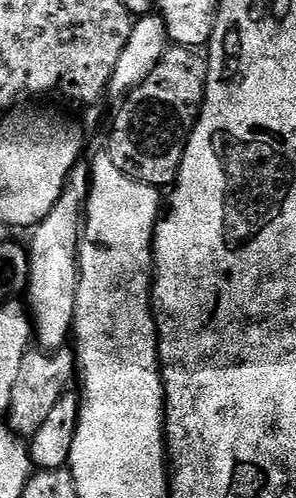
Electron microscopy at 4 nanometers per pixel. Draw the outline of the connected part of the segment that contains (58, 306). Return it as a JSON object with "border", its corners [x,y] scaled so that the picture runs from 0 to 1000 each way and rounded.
{"border":[[[284,329],[257,331],[223,361],[209,394],[196,394],[196,410],[182,410],[169,434],[149,438],[145,444],[115,456],[105,464],[108,488],[91,488],[88,494],[95,504],[95,580],[88,584],[88,606],[101,616],[115,679],[139,703],[172,707],[179,703],[220,701],[250,671],[264,578],[270,576],[270,474],[284,468],[301,363],[301,335],[294,341]]]}

